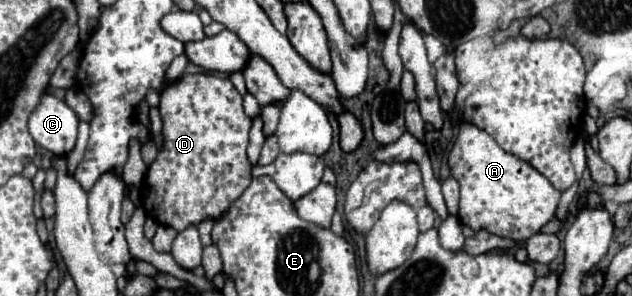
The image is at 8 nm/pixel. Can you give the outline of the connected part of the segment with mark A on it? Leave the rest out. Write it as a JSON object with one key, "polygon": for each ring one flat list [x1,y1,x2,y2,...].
{"polygon":[[454,55,438,57,434,69,442,111,450,115,450,121,454,121,454,125,460,125,458,139,448,155,450,175,460,183,460,221,472,231,486,229,494,235,510,237,516,241,530,239,554,217,560,201,560,191,556,191,550,181,530,163,512,153,506,153,486,131,478,129,462,117,462,111,456,105,460,81]]}

